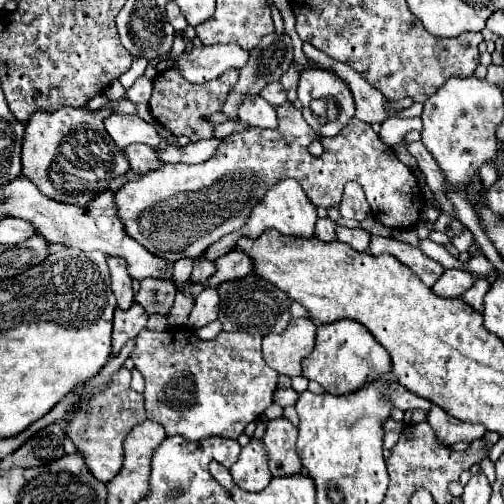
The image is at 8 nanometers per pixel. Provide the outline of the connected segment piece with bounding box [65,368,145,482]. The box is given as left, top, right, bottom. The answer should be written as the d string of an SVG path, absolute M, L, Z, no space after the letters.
M121 368L113 376L113 382L103 392L83 398L77 404L65 430L67 436L75 442L77 450L83 452L93 476L101 482L109 482L119 474L119 468L123 466L123 440L135 424L145 420L143 394L131 390L129 384L131 384L131 372L127 368Z

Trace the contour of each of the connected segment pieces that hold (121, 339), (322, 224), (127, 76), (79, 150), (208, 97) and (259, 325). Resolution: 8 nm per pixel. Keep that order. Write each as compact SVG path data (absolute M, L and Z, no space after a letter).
M133 304L127 310L115 308L115 320L113 320L113 356L125 346L127 340L135 338L147 324L147 312L143 312L143 306Z
M319 218L317 226L315 226L315 236L323 242L333 242L333 240L337 240L336 226L337 224L329 218Z
M137 58L137 60L133 60L133 66L119 78L119 82L121 82L125 88L129 88L139 76L145 74L145 66L147 66L147 60L145 60L145 58Z
M67 106L55 112L35 112L35 116L25 122L21 172L31 178L47 198L63 204L89 204L89 200L103 192L107 184L129 172L127 158L115 146L103 126L103 118L109 114L111 112L107 108L93 112L85 106Z
M169 68L153 80L153 94L149 100L149 110L151 110L153 118L161 126L171 130L171 134L175 134L175 136L187 136L187 138L191 138L191 142L197 142L203 138L213 138L215 126L209 122L209 116L215 112L221 112L223 100L227 100L227 94L235 86L235 82L237 82L235 70L229 70L227 74L219 76L215 82L191 84L191 82L183 80L183 76L177 68Z
M249 274L245 278L225 282L217 290L221 296L219 320L225 330L243 330L243 332L251 332L251 334L257 332L257 334L265 336L271 332L283 332L287 328L287 322L291 320L291 314L289 314L291 300L285 296L285 292L275 288L267 280L261 280L259 276Z

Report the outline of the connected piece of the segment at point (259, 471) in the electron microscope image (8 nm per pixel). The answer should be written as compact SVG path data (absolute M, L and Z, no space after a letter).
M251 438L241 450L239 460L231 466L231 476L239 488L249 492L259 492L271 482L273 476L267 468L267 448L263 448L259 438Z

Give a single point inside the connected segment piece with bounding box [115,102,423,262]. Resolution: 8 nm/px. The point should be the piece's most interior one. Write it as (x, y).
(177, 211)

